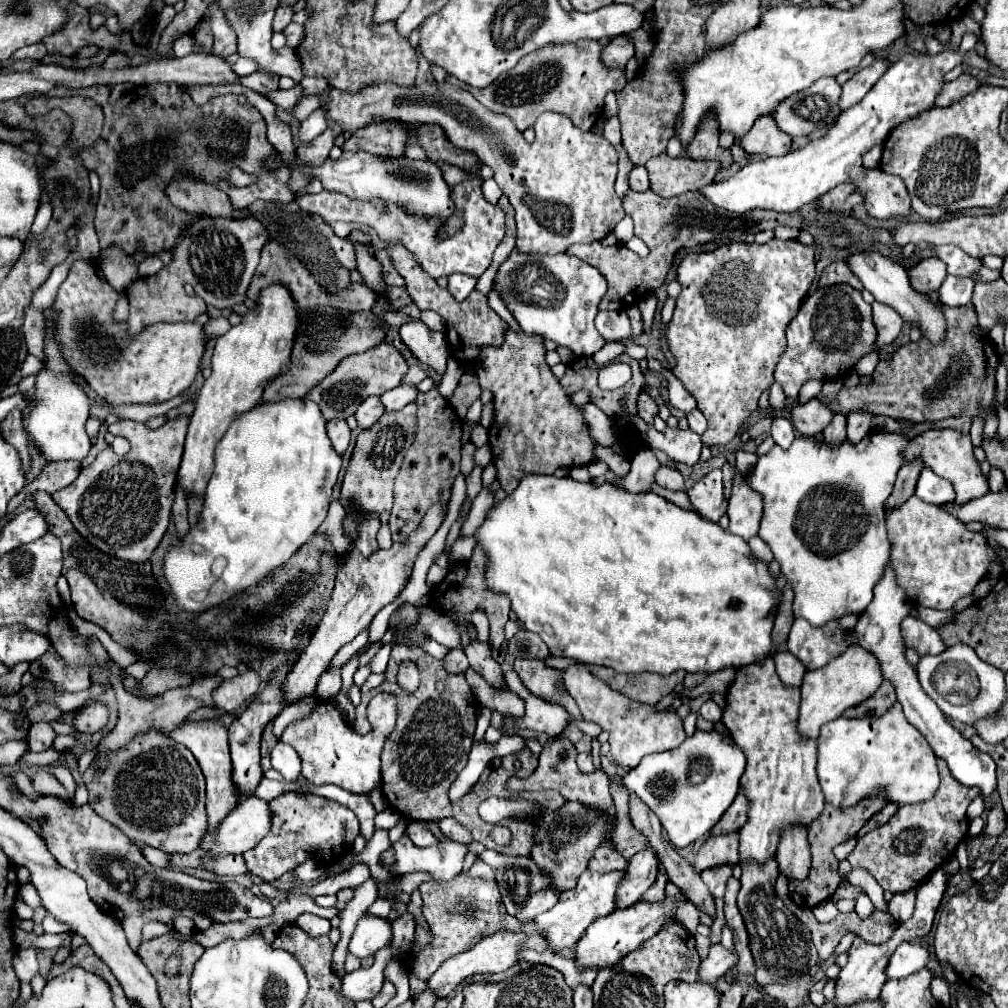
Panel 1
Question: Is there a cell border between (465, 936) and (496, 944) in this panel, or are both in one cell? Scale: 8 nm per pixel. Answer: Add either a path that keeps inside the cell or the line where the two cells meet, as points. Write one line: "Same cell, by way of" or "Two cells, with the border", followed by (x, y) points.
Two cells, with the border (426, 980), (432, 977), (436, 969), (446, 959), (459, 955), (464, 951), (469, 951), (483, 938), (495, 935), (498, 931), (521, 934)

